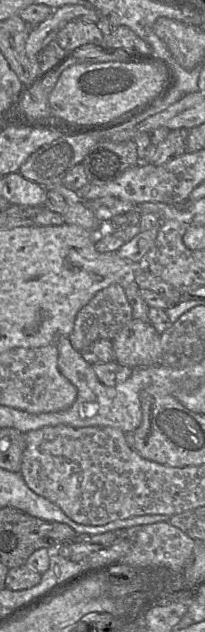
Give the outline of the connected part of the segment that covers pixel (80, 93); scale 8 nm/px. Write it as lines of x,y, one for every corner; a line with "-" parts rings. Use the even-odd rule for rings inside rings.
109,61
75,64
65,69
49,94
52,115
69,126
104,124
144,103
163,87
163,68
150,63

